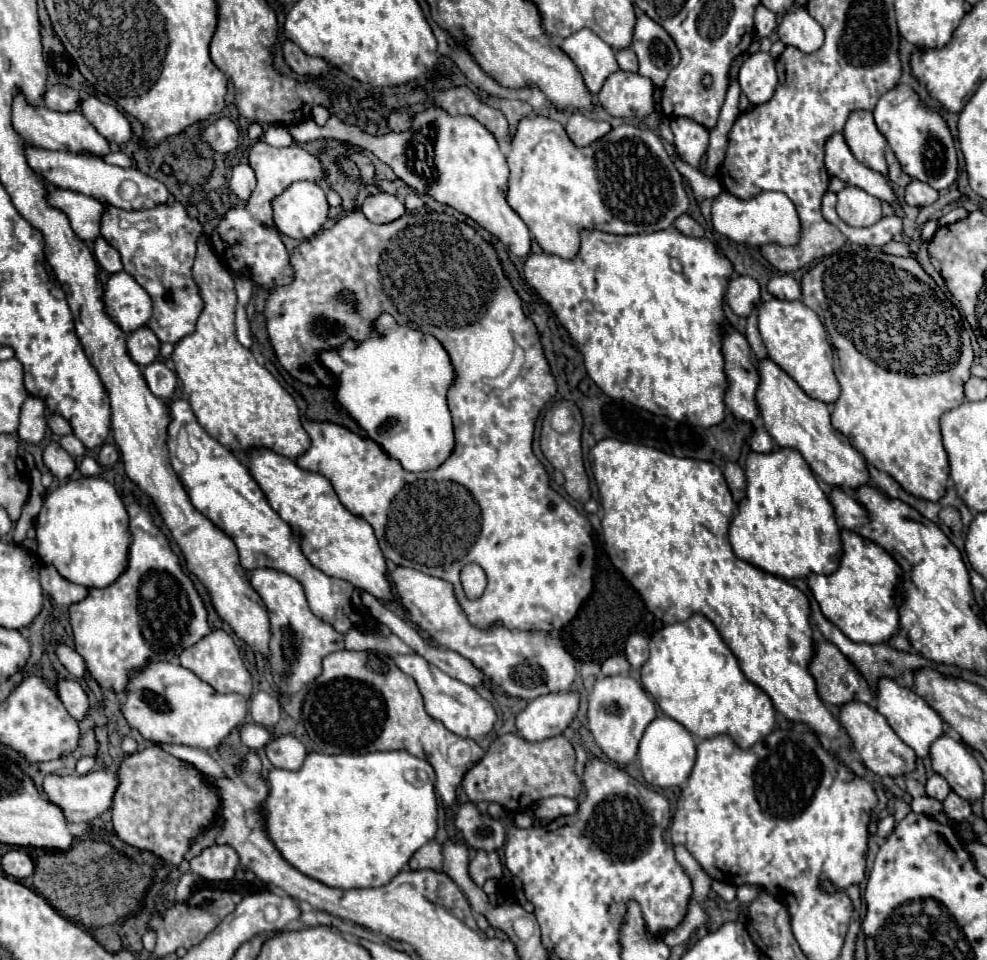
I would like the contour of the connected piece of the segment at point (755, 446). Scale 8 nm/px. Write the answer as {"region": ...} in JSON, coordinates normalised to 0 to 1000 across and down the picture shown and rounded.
{"region":[[[765,445],[765,453],[761,457],[761,468],[769,472],[783,470],[783,457],[773,449],[773,445]]]}

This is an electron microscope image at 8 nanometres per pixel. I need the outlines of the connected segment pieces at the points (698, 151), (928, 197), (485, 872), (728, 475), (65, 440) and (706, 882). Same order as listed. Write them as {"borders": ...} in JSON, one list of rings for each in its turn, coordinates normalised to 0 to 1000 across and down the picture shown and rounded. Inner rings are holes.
{"borders":[[[[684,122],[680,126],[680,136],[684,141],[684,153],[688,164],[698,172],[708,174],[710,161],[716,157],[718,151],[718,136],[696,122]]],[[[925,186],[919,193],[919,197],[917,197],[917,209],[919,209],[919,214],[935,216],[935,214],[947,211],[949,207],[951,207],[951,201],[943,193],[939,193],[935,189],[929,189],[929,186]]],[[[483,886],[483,891],[475,899],[475,909],[477,909],[477,916],[485,924],[489,924],[489,920],[493,916],[508,916],[510,903],[508,903],[506,891],[504,889],[493,889],[493,886]]],[[[737,482],[735,489],[733,489],[733,495],[735,495],[735,501],[737,501],[739,509],[741,509],[743,520],[749,524],[753,520],[753,516],[755,516],[755,505],[757,505],[755,491],[747,482]]],[[[64,453],[64,455],[60,457],[60,464],[62,464],[72,476],[76,476],[76,478],[80,478],[82,474],[86,474],[86,466],[84,466],[84,461],[82,461],[76,453]]],[[[684,880],[684,893],[686,893],[688,901],[696,907],[696,911],[702,920],[702,936],[706,936],[710,941],[716,934],[716,930],[720,928],[722,916],[710,905],[710,901],[702,895],[702,891],[692,880]]]]}

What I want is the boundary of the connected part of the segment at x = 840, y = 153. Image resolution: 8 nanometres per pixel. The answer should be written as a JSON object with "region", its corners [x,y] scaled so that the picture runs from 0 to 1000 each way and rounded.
{"region":[[[846,139],[838,145],[838,149],[836,149],[836,174],[838,174],[842,184],[848,184],[848,186],[856,189],[858,193],[876,197],[880,203],[889,205],[891,209],[897,209],[911,228],[917,226],[913,211],[909,209],[909,203],[903,197],[903,193],[899,191],[899,186],[893,180],[882,178],[880,174],[872,172],[864,164],[864,159],[860,157],[860,153],[854,145],[854,139]]]}

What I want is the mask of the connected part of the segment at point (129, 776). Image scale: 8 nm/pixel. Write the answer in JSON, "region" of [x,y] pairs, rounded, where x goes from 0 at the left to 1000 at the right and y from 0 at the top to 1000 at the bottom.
{"region":[[[159,776],[129,786],[121,799],[121,820],[114,830],[114,864],[131,880],[149,884],[173,901],[181,901],[194,874],[218,855],[222,826],[194,795],[177,791]]]}

